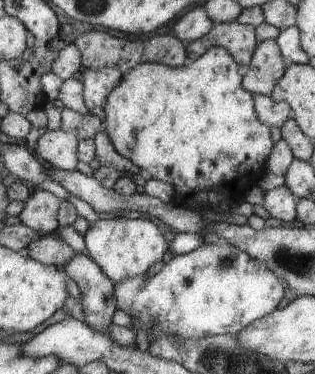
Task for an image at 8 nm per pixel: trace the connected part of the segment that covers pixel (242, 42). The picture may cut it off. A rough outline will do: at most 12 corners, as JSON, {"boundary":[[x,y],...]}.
{"boundary":[[235,20],[214,25],[190,41],[188,56],[215,46],[229,49],[238,65],[251,63],[255,28]]}

